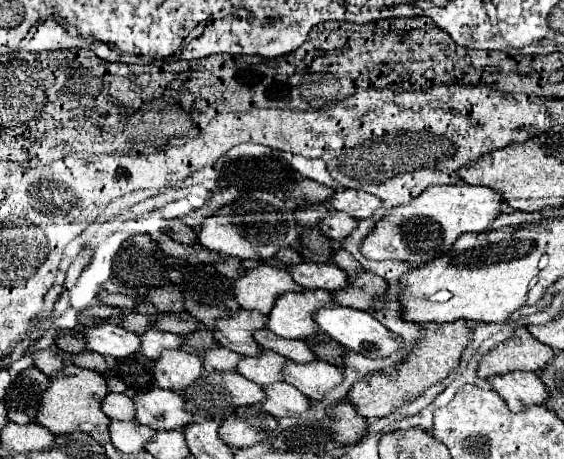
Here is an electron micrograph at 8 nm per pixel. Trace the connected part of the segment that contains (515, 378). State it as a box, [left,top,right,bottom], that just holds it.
[489,372,547,410]

